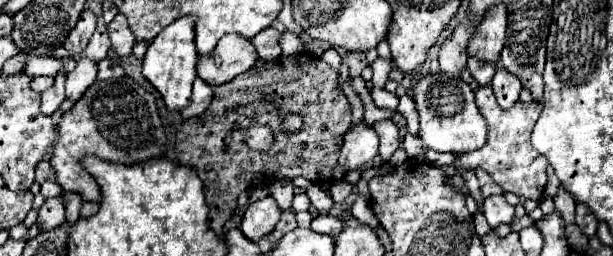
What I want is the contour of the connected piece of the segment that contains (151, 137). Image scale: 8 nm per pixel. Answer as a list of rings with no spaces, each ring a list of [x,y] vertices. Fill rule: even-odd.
[[[131,80],[121,82],[95,82],[75,106],[63,114],[59,122],[59,138],[51,154],[51,164],[57,176],[57,184],[65,192],[77,192],[87,202],[101,202],[101,190],[97,180],[83,168],[81,160],[93,154],[107,162],[121,162],[133,166],[145,160],[157,160],[163,156],[165,130],[157,114],[157,104],[151,94],[133,84]]]

